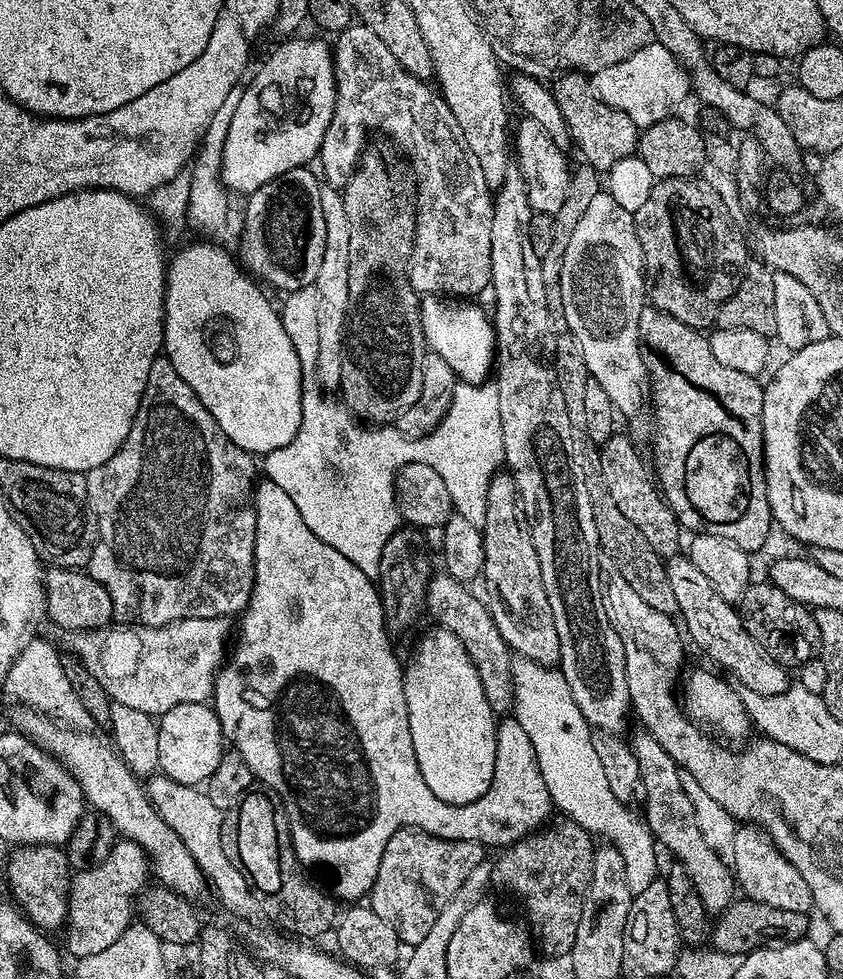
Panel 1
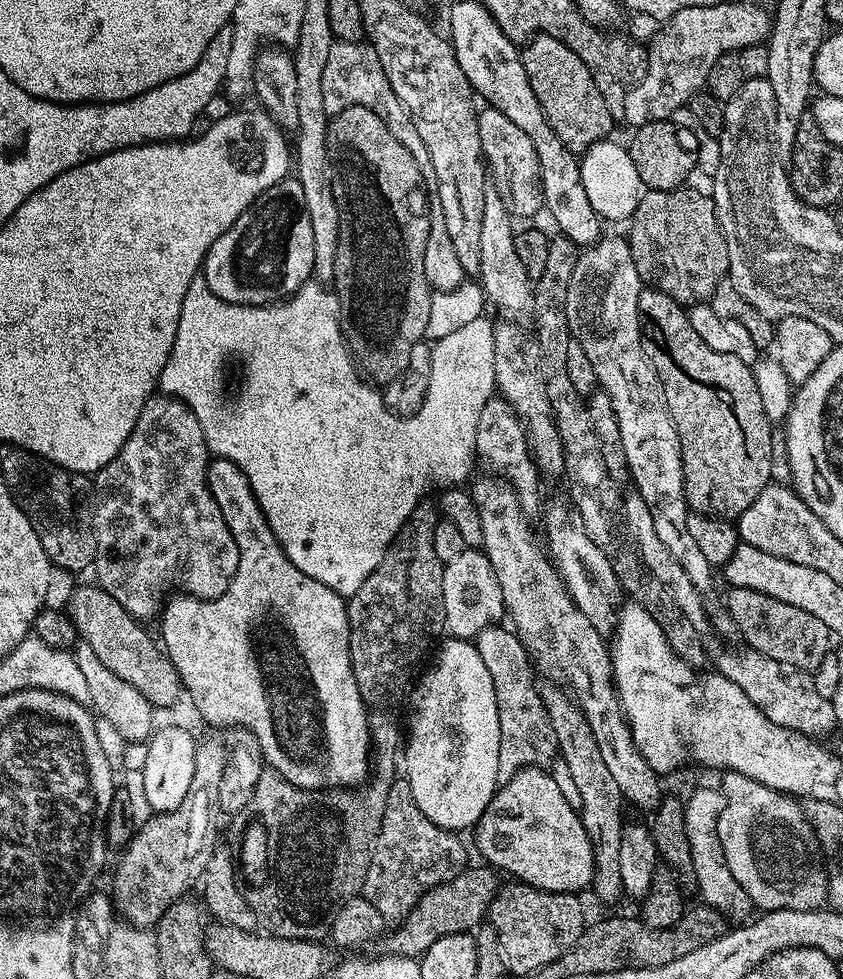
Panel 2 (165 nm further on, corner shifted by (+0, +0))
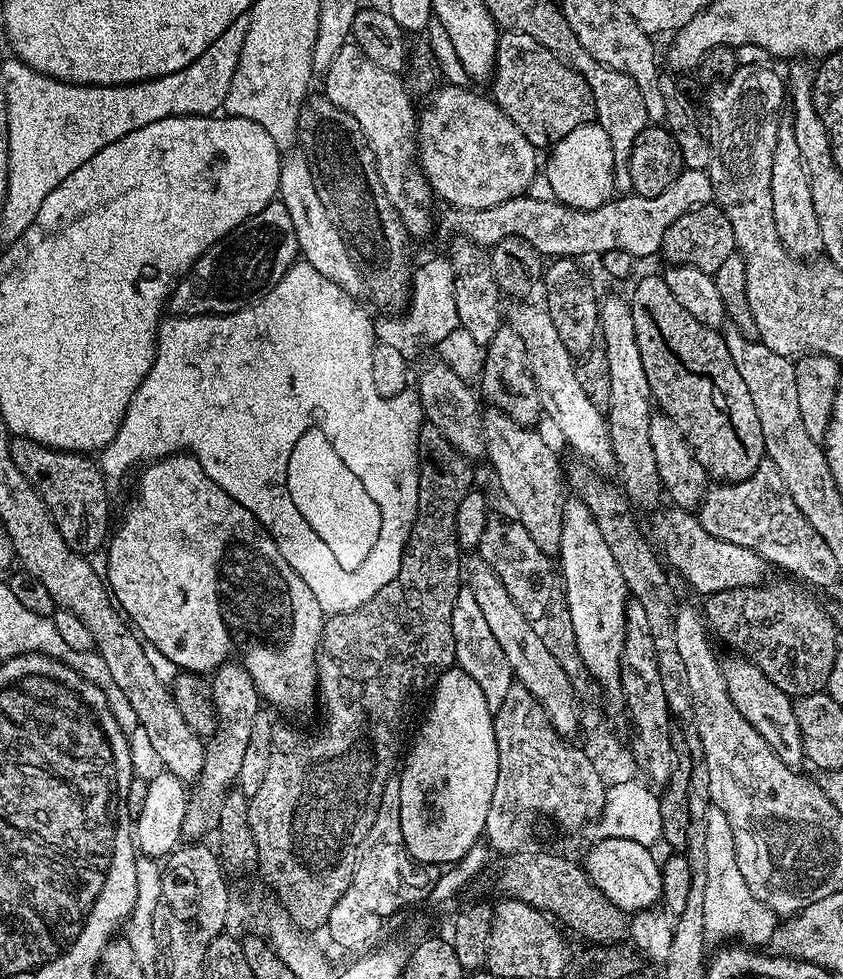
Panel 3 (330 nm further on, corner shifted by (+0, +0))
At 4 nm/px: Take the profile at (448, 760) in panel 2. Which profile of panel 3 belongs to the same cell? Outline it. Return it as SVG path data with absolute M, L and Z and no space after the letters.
M459 666L447 668L436 679L436 687L430 693L430 699L432 705L424 716L424 725L416 736L416 745L407 749L398 776L402 838L406 850L418 863L451 866L484 836L490 798L494 798L494 786L498 786L498 742L492 725L494 714L490 706L486 706L482 689Z

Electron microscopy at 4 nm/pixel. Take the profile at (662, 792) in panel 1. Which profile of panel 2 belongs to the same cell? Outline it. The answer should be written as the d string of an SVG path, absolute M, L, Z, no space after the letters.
M492 474L487 475L481 480L471 481L473 484L472 488L470 487L470 495L472 501L478 506L478 514L482 522L482 538L484 539L482 550L490 558L490 566L494 566L494 574L498 574L498 586L502 586L502 598L510 620L512 616L511 627L524 641L525 648L533 657L540 656L544 652L548 657L548 668L552 671L554 679L560 680L564 676L565 682L568 683L567 691L574 697L581 714L586 718L594 734L594 742L598 742L598 750L602 753L602 758L606 761L606 767L610 770L610 775L614 777L614 782L618 782L618 790L623 794L625 801L638 808L655 810L662 799L662 791L660 792L662 780L647 764L646 758L636 749L632 741L632 732L620 708L616 687L613 684L612 657L605 637L593 626L590 618L586 618L586 614L578 610L562 578L556 573L555 564L546 555L545 549L535 544L536 536L532 533L523 510L520 509L522 501L512 489L511 484L503 478L497 478Z

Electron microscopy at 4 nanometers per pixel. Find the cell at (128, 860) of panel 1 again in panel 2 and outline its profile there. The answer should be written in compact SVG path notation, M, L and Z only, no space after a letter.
M203 740L194 754L194 778L182 806L172 812L153 815L144 829L133 835L131 844L123 849L124 857L116 868L116 881L110 887L114 908L125 921L138 928L151 929L166 914L172 903L187 897L192 887L201 883L206 866L214 854L216 816L218 817L218 786L228 765L225 741Z

